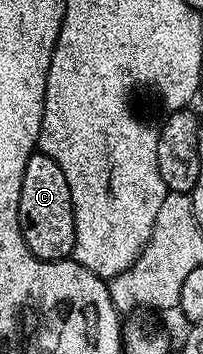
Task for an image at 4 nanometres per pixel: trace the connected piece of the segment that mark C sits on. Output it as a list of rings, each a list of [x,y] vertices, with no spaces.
[[[42,153],[31,155],[25,165],[19,198],[19,231],[23,234],[25,245],[29,245],[39,259],[63,261],[74,252],[75,214],[69,185],[57,161]]]

